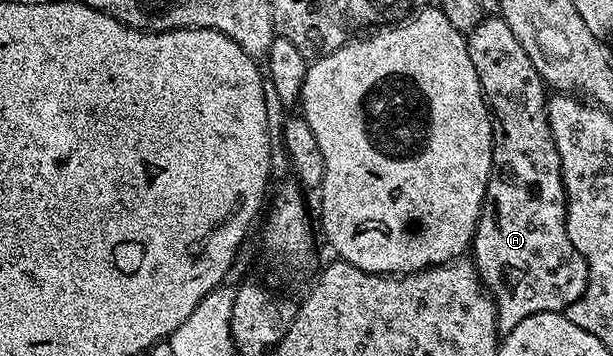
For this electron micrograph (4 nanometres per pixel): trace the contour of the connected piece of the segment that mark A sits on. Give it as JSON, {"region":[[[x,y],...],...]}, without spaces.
{"region":[[[486,16],[482,18],[481,23],[474,30],[468,31],[467,41],[469,43],[469,51],[471,52],[471,64],[475,64],[475,72],[479,76],[481,91],[485,93],[485,101],[489,104],[493,120],[493,165],[495,167],[493,175],[489,177],[489,183],[485,186],[483,208],[477,221],[477,231],[473,237],[473,245],[471,247],[471,261],[476,266],[477,275],[481,277],[481,282],[485,285],[485,289],[488,290],[489,297],[497,305],[498,331],[502,335],[507,335],[513,331],[515,324],[519,324],[527,316],[535,316],[543,312],[564,312],[575,300],[579,300],[579,296],[583,296],[583,292],[587,288],[589,269],[585,263],[584,256],[577,251],[575,244],[571,244],[571,240],[567,236],[565,185],[561,175],[559,152],[555,148],[555,140],[553,139],[551,124],[549,123],[545,82],[539,76],[539,72],[535,72],[535,64],[531,64],[531,56],[527,56],[527,52],[523,52],[523,44],[519,44],[515,32],[511,32],[511,28],[507,28],[507,24],[500,16]]]}

